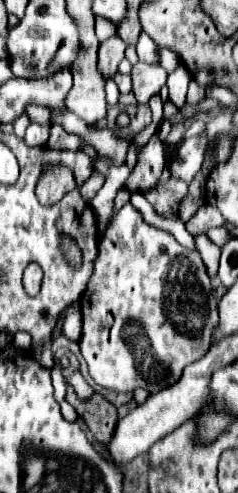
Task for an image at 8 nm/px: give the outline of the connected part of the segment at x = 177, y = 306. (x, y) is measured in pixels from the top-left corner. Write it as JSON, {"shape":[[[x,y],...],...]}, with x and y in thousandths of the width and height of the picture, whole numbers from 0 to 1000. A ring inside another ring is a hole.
{"shape":[[[550,412],[500,428],[416,481],[416,521],[340,602],[340,639],[349,675],[332,704],[374,740],[374,761],[408,781],[500,797],[542,797],[584,785],[626,797],[668,797],[727,781],[794,736],[836,732],[878,712],[895,700],[895,667],[912,667],[912,611],[845,517],[819,505],[752,497],[702,469],[618,456]]]}

